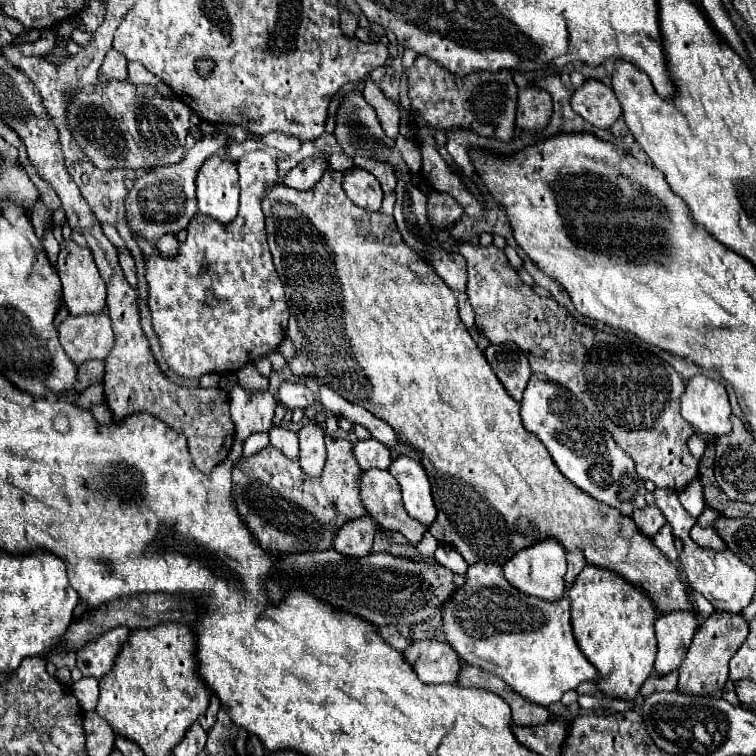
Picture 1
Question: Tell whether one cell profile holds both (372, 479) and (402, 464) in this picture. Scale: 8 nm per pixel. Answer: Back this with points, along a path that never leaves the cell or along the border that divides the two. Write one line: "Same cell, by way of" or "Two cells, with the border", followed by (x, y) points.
Two cells, with the border (388, 470), (389, 474), (399, 483), (402, 501), (407, 514), (421, 522), (428, 529)

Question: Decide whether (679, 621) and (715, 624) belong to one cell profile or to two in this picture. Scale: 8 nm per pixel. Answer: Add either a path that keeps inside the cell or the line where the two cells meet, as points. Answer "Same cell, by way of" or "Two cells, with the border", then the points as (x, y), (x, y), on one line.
Two cells, with the border (678, 671), (687, 655), (700, 622)

